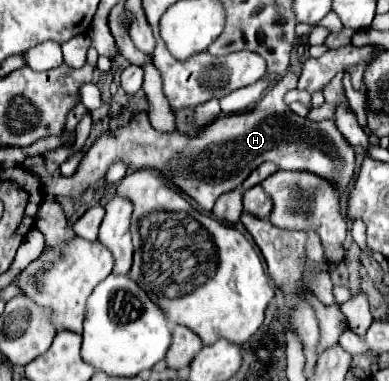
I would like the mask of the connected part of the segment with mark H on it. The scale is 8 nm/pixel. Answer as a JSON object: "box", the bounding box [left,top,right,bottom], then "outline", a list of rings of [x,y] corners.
{"box":[22,72,356,212],"outline":[[[286,72],[274,86],[268,88],[266,96],[256,102],[256,106],[244,114],[232,114],[216,120],[202,132],[194,136],[184,136],[182,132],[160,134],[156,132],[148,116],[136,116],[128,126],[118,128],[112,136],[100,136],[84,160],[84,182],[78,174],[66,178],[60,174],[48,174],[44,160],[26,158],[22,166],[28,172],[34,172],[42,180],[42,188],[48,196],[82,196],[80,192],[98,184],[108,166],[116,160],[126,160],[126,164],[134,170],[138,168],[156,168],[162,172],[172,184],[176,184],[184,194],[194,198],[204,212],[210,212],[214,202],[230,190],[242,186],[242,182],[250,176],[254,168],[262,162],[274,162],[282,170],[304,170],[328,180],[338,188],[340,196],[346,194],[354,172],[356,172],[356,156],[352,144],[344,138],[344,134],[336,128],[334,120],[314,122],[298,116],[284,102],[284,94],[298,84],[298,76],[294,72]]]}

